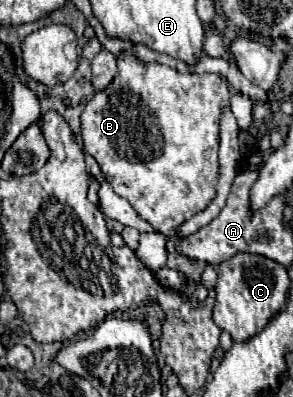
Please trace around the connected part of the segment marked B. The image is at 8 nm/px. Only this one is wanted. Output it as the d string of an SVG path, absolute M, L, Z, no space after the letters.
M130 50L118 58L118 74L110 88L100 90L82 112L84 152L90 154L104 172L114 192L126 198L140 218L148 220L160 234L170 238L168 252L176 250L176 228L202 212L216 196L220 112L230 106L232 88L220 74L180 74L160 62L140 62Z

